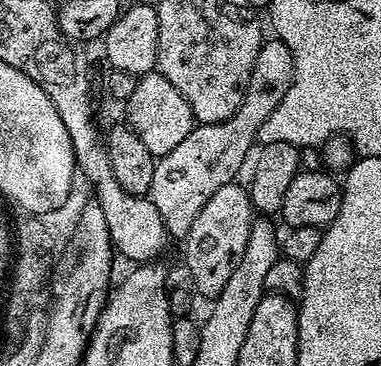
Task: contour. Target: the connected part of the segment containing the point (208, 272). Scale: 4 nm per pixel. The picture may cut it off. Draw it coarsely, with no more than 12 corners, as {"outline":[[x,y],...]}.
{"outline":[[238,182],[204,202],[184,238],[189,283],[213,298],[255,218]]}

